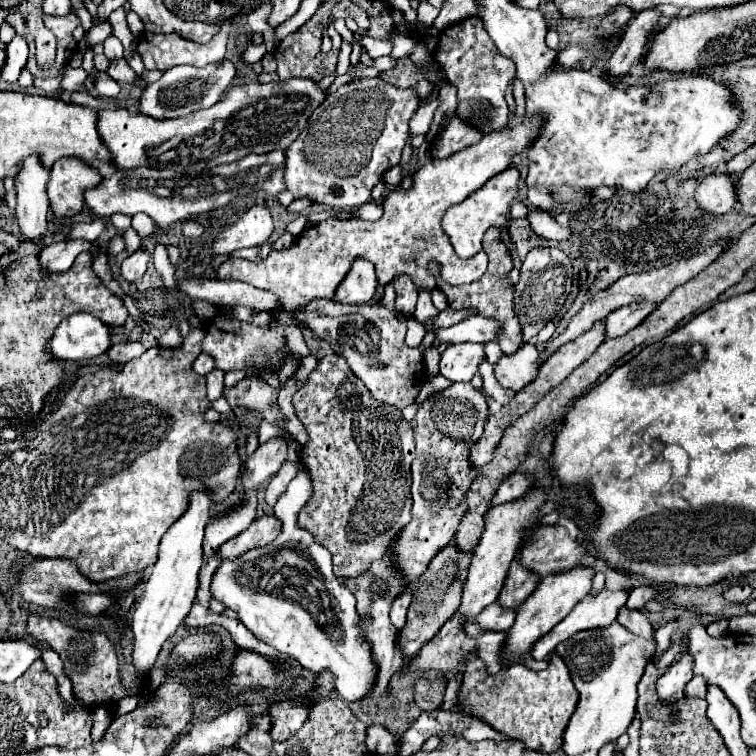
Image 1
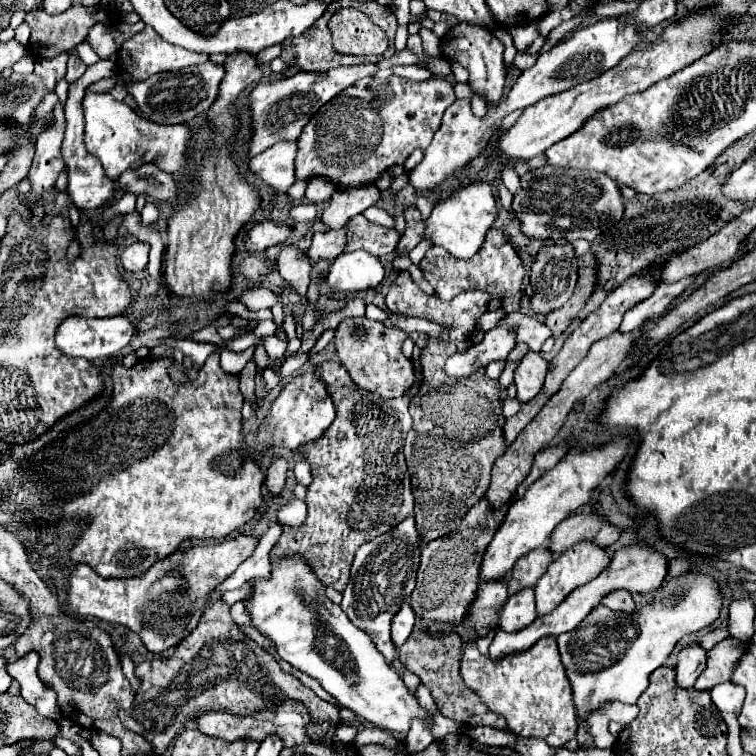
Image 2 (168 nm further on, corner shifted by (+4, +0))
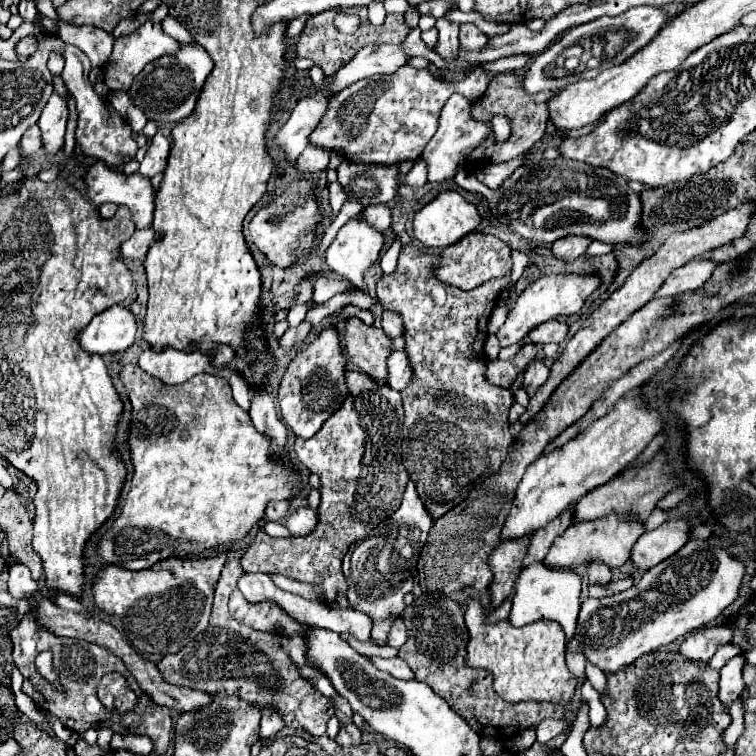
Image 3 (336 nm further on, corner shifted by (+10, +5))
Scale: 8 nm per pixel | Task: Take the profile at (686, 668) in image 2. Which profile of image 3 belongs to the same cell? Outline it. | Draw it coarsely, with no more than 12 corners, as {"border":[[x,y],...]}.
{"border":[[709,626],[689,634],[679,652],[695,662],[709,662],[729,644],[727,626]]}

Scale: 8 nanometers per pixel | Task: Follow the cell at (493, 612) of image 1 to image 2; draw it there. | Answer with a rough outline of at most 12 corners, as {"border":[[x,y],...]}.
{"border":[[533,589],[501,607],[499,629],[513,633],[535,621]]}

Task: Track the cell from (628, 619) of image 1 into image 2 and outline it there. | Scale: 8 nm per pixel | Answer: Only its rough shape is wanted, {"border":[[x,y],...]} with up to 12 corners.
{"border":[[613,591],[601,605],[623,613],[637,611],[627,591]]}

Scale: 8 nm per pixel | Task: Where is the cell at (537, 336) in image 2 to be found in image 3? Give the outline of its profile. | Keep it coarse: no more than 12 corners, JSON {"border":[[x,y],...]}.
{"border":[[549,320],[529,332],[529,340],[541,344],[561,344],[569,326]]}

